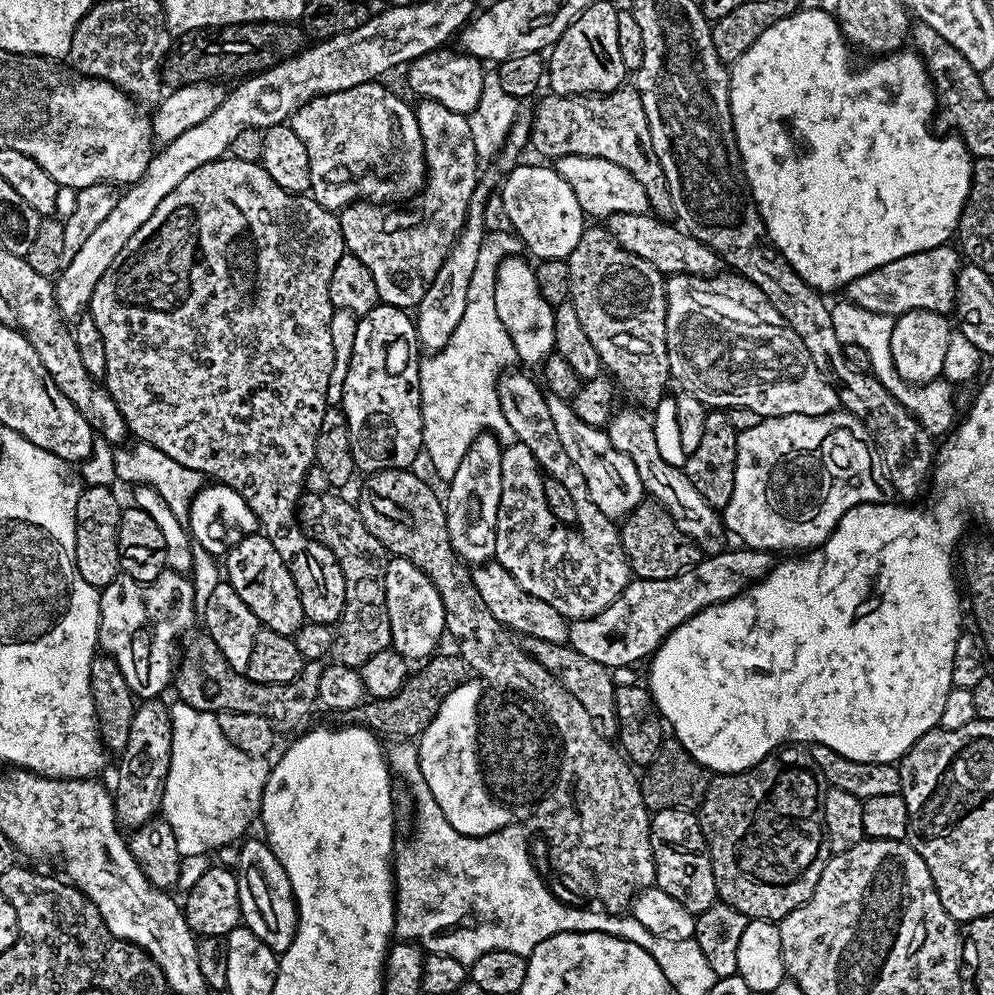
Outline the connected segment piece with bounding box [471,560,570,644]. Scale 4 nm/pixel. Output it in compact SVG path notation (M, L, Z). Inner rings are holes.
M491 560L483 565L477 565L471 573L472 581L482 595L482 602L486 603L490 614L493 614L494 618L497 618L498 622L509 631L516 630L520 632L519 635L532 636L536 640L555 644L562 644L568 640L569 621L548 602L543 602L540 598L522 590L522 586L514 580L514 576L501 564Z

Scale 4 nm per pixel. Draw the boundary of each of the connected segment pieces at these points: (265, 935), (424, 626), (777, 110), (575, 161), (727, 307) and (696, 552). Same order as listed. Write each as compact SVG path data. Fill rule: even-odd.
M245 839L239 845L240 862L236 881L240 918L243 927L249 928L259 940L266 942L272 952L282 954L292 944L296 933L296 899L292 893L290 878L286 878L286 870L282 870L282 862L278 862L274 850L270 850L267 839L259 839Z
M398 556L389 559L384 567L384 597L392 635L391 647L409 662L431 657L437 651L436 643L440 635L443 637L446 632L442 598L434 582L430 582L430 578L426 578L426 574L422 574L414 562Z
M801 7L793 16L782 18L778 22L774 22L774 26L770 26L766 30L762 30L762 34L758 38L758 42L754 42L754 46L750 46L750 50L746 50L746 54L739 56L737 60L731 61L728 77L730 78L730 114L732 115L732 129L736 135L736 145L740 151L740 163L744 165L744 179L748 181L748 190L752 200L756 203L756 209L760 211L760 217L764 223L764 231L768 234L768 239L773 248L782 257L786 258L786 262L790 262L790 266L798 274L798 278L802 278L808 285L815 288L821 294L829 294L828 292L836 292L847 289L850 282L854 282L854 278L862 278L862 274L870 274L870 270L878 270L878 266L886 266L886 262L894 262L894 258L906 258L906 254L918 254L922 250L930 250L937 248L943 244L948 244L953 239L954 233L960 227L960 216L964 212L964 207L968 201L970 194L970 186L972 185L972 165L974 157L963 140L955 134L949 136L935 136L928 129L928 123L931 122L932 116L937 115L938 101L936 99L936 89L932 87L932 79L928 77L928 67L925 66L919 55L912 50L901 50L886 56L873 59L872 64L868 64L865 68L860 68L857 72L851 72L852 64L848 61L848 51L850 45L844 36L840 33L840 27L836 21L835 15L831 11L823 12L820 8L804 8Z
M557 156L554 167L558 175L566 180L585 217L601 216L607 218L614 214L638 214L648 212L648 195L642 190L642 182L622 166L601 156Z
M678 274L678 275L677 275L677 276L668 276L668 277L667 277L667 280L666 280L666 283L665 283L665 285L664 285L664 289L665 289L665 290L666 290L666 302L667 302L667 303L668 303L668 313L667 313L667 314L666 314L666 350L667 350L667 351L668 351L668 353L670 353L670 354L672 354L672 355L669 355L669 357L668 357L668 370L669 370L669 373L670 373L670 376L671 376L671 379L672 379L672 380L673 380L673 381L675 381L675 383L676 383L676 380L677 380L677 382L678 382L678 383L680 383L680 384L681 384L681 385L680 385L680 386L679 386L679 387L680 387L680 388L681 388L681 389L683 389L683 391L685 391L685 392L688 392L688 393L690 393L690 394L691 394L691 395L692 395L692 396L693 396L693 397L694 397L694 398L698 398L698 402L702 402L702 403L703 403L703 404L704 404L704 407L705 407L705 408L707 408L707 409L709 409L709 410L729 410L729 409L732 409L732 408L745 408L745 409L746 409L746 410L754 410L754 412L755 412L755 413L757 413L757 414L759 414L759 415L760 415L760 416L762 416L762 417L763 417L763 418L767 418L767 417L770 417L770 416L789 416L789 415L790 415L790 414L798 414L798 415L799 415L799 416L821 416L821 415L822 415L822 414L826 414L826 413L827 413L827 412L834 412L834 411L837 411L837 409L839 409L839 408L840 408L840 400L839 400L839 399L838 399L838 398L837 398L837 397L836 397L836 392L835 392L835 391L834 391L834 390L833 390L833 389L832 389L832 387L831 387L831 386L830 386L830 385L828 385L828 383L827 383L827 382L826 382L826 378L822 378L822 374L818 374L818 366L814 366L814 361L813 361L813 360L811 360L811 359L810 359L810 354L806 354L806 346L802 346L802 338L798 338L798 334L794 334L794 330L790 330L790 326L789 326L789 325L788 325L788 324L787 324L787 322L785 322L785 321L784 321L784 319L783 319L783 318L782 318L782 314L778 314L778 310L774 310L774 306L770 306L770 302L769 302L769 301L768 301L768 300L767 300L767 299L766 299L766 298L765 298L765 296L764 296L764 295L763 295L763 294L762 294L762 290L758 290L758 286L754 286L754 282L750 282L750 281L749 281L749 280L747 280L747 279L746 279L746 278L742 278L742 277L741 277L741 276L737 276L737 275L735 275L735 274L727 274L727 275L728 275L728 276L724 276L724 275L725 275L725 274L717 274L717 275L715 275L715 276L687 276L687 275L686 275L686 274ZM679 348L685 348L685 350L686 350L686 351L688 351L688 352L692 352L692 351L694 351L694 350L695 350L695 348L697 348L697 350L698 350L698 351L700 351L700 352L705 352L705 354L706 354L706 355L708 355L708 356L712 356L712 355L714 355L714 354L715 354L715 352L724 352L724 356L712 356L712 357L708 357L708 356L688 356L688 357L684 357L684 356L676 356L676 351L678 351L678 350L679 350Z
M651 498L641 500L639 506L629 516L623 517L619 529L629 566L639 579L674 578L690 570L702 558L700 547L676 525L672 515Z

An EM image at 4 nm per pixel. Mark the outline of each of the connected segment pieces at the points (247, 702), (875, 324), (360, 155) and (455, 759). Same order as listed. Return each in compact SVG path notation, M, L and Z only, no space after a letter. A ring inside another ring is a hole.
M201 635L202 638L188 652L188 661L177 663L174 677L174 692L178 695L179 703L194 706L199 712L238 712L244 714L262 714L272 724L272 727L281 733L288 732L291 728L299 729L304 719L312 712L312 707L318 704L318 682L322 671L321 665L316 662L305 663L300 676L285 684L263 684L254 682L245 673L234 670L226 658L222 658L222 650L218 650L218 642L210 635Z
M843 302L844 304L831 305L832 317L834 318L834 334L838 334L840 343L843 345L853 344L862 346L866 350L866 358L870 358L870 372L910 410L910 414L924 427L933 438L944 438L953 431L954 419L952 414L956 410L956 400L952 397L953 385L947 380L931 380L928 384L909 384L899 374L894 366L894 354L890 354L890 340L892 338L893 317L883 316L877 312L871 312L865 308L859 308L857 304Z
M373 82L354 86L350 90L316 96L290 117L294 134L302 138L302 146L306 146L306 155L310 158L310 195L329 212L339 213L361 198L381 196L384 200L396 200L399 196L412 196L415 192L417 195L426 183L424 147L415 107L399 100L382 85L383 83Z
M471 682L450 690L418 740L420 766L424 770L426 786L430 786L430 794L434 794L434 802L442 806L442 814L446 814L450 826L467 836L485 836L505 828L514 820L514 816L504 809L507 807L484 782L478 751L478 705L481 695L482 688Z

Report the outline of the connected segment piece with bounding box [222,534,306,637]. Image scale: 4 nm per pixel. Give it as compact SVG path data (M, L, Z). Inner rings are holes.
M244 535L229 549L222 562L224 562L225 570L228 571L226 582L234 586L238 598L242 598L246 606L250 606L259 624L270 630L278 630L278 634L283 636L295 636L297 630L306 623L302 610L302 598L298 594L298 586L286 562L282 562L282 554L274 550L267 536Z

